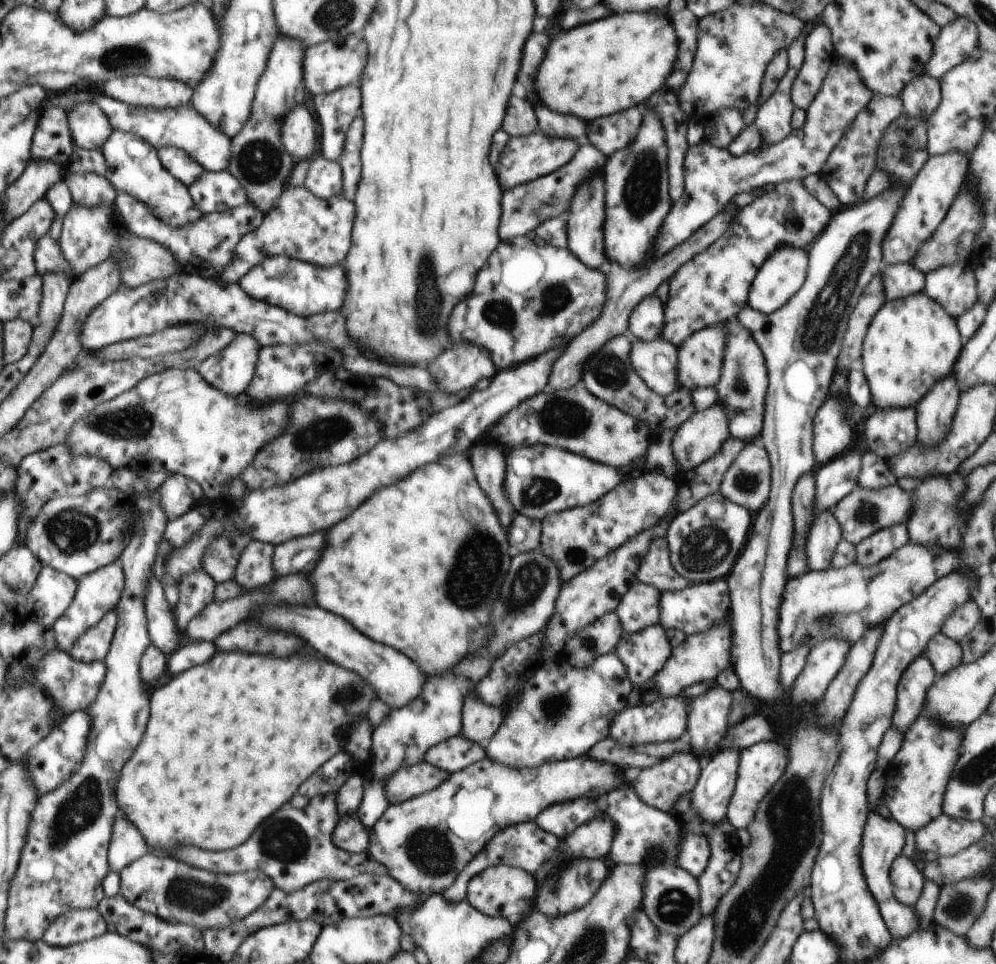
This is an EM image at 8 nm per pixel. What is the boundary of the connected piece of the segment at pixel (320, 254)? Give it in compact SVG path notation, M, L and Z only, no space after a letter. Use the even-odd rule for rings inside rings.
M304 184L288 186L275 207L265 214L263 224L241 238L232 265L220 274L219 280L237 283L252 267L274 255L287 256L322 268L332 268L345 262L354 217L355 204L342 193L329 199L321 199L312 194Z

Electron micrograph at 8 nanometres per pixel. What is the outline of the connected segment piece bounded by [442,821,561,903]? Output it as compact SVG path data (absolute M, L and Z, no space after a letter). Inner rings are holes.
M526 821L514 826L509 826L498 832L498 834L486 844L485 848L464 867L464 870L456 877L454 884L443 892L443 899L451 903L463 901L467 893L468 881L475 874L481 873L485 868L491 866L500 864L510 865L521 868L534 876L535 872L540 870L541 864L551 857L554 849L558 847L560 843L560 840L558 840L554 834L544 832L535 821Z

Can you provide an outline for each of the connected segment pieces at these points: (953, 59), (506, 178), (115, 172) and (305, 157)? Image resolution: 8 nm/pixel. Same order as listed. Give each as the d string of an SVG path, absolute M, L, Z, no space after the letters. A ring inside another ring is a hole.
M956 17L941 28L922 75L942 78L950 69L963 63L978 46L979 32L976 24L968 17Z
M538 130L526 136L512 137L510 142L506 144L506 148L504 148L504 152L502 152L500 160L498 160L498 166L496 166L498 180L500 180L502 186L511 189L546 176L572 160L579 145L580 141L576 139L554 138Z
M114 129L112 136L101 148L107 169L103 174L116 187L118 193L126 193L146 203L162 222L171 227L200 220L205 214L194 204L189 187L170 174L161 162L160 151L137 134Z
M302 105L295 106L281 122L281 139L297 161L310 161L318 149L318 124L315 116Z

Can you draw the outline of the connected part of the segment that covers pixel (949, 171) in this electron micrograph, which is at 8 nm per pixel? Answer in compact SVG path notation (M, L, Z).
M960 151L930 155L910 186L905 190L904 206L894 215L892 224L882 241L883 262L888 265L898 262L910 263L920 245L946 218L947 212L963 188L969 168L969 158Z

